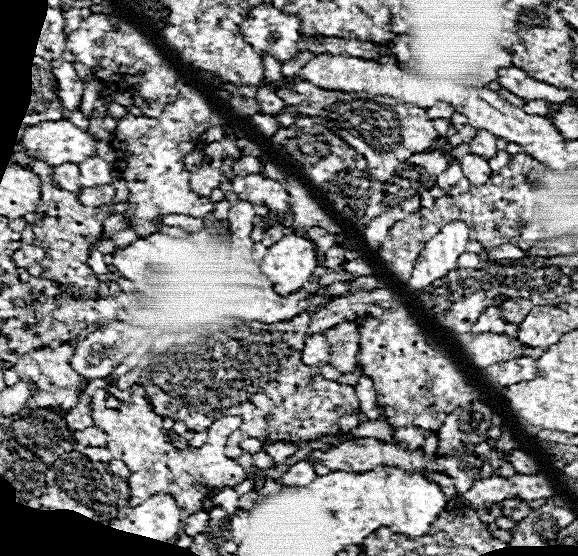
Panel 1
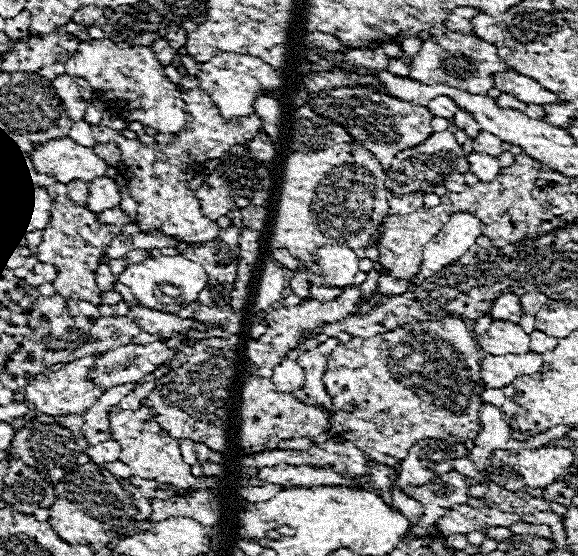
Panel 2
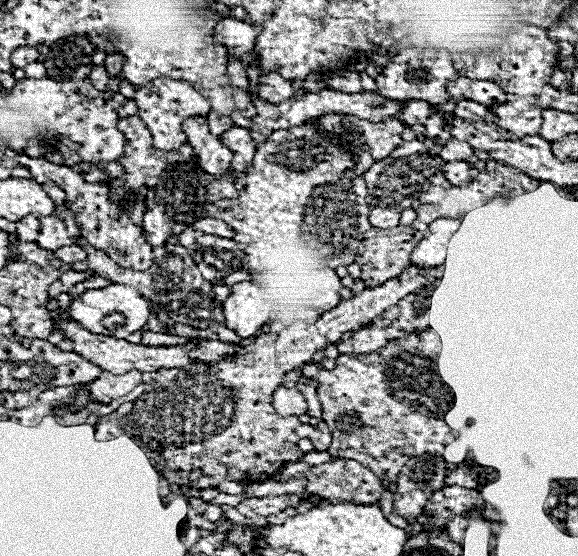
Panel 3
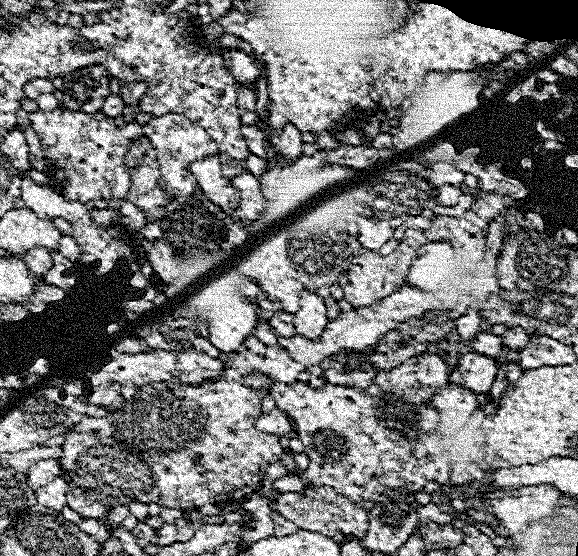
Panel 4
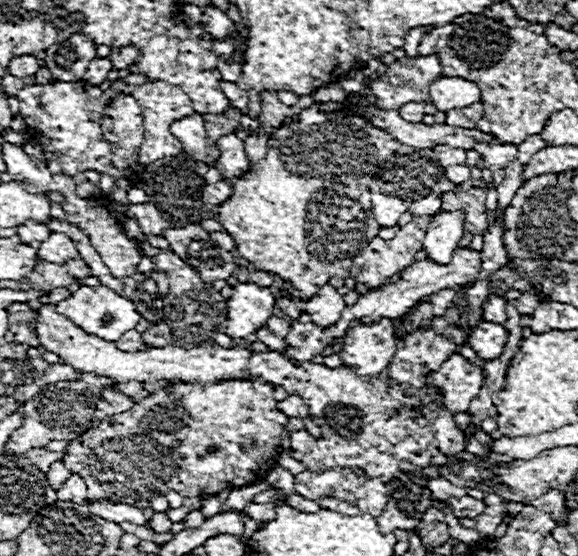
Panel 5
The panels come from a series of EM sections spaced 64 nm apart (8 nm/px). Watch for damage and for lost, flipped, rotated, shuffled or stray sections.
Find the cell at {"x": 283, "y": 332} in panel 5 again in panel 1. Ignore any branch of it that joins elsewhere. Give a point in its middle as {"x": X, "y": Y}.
{"x": 337, "y": 256}

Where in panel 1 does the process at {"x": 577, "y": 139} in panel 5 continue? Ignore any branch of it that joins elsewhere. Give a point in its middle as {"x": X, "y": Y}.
{"x": 577, "y": 124}

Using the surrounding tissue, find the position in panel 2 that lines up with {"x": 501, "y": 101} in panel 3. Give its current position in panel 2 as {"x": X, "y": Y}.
{"x": 540, "y": 98}

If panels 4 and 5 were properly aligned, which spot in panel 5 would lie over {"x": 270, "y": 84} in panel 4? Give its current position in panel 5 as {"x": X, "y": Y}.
{"x": 252, "y": 47}

